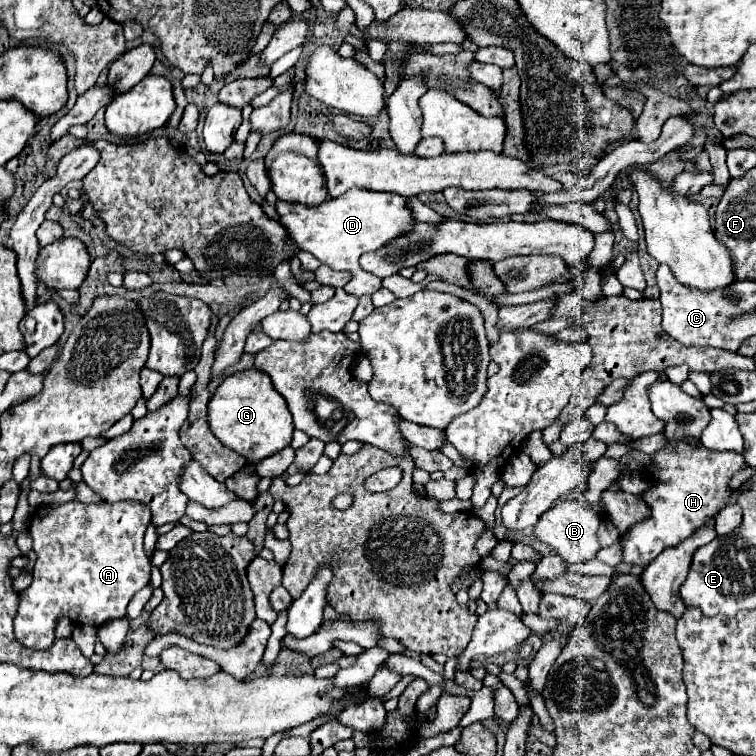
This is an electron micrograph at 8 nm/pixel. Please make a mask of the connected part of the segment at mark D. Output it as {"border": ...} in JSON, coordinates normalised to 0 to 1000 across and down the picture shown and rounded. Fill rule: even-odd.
{"border":[[[462,251],[454,259],[435,262],[414,275],[366,265],[366,280],[396,331],[411,333],[425,349],[433,349],[440,357],[462,357],[467,362],[483,333],[496,333],[507,328],[509,320],[541,310],[544,302],[549,302],[549,286],[538,272],[538,262],[515,254]]]}

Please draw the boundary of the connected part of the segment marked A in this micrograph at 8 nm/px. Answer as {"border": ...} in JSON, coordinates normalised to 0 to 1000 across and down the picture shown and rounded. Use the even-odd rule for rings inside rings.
{"border":[[[94,661],[83,669],[46,675],[38,706],[49,741],[41,754],[41,775],[25,783],[22,847],[36,857],[60,860],[73,847],[70,833],[81,815],[118,828],[165,815],[176,786],[194,775],[200,765],[200,741],[189,730],[189,706],[197,693],[200,675],[187,664],[110,667]]]}

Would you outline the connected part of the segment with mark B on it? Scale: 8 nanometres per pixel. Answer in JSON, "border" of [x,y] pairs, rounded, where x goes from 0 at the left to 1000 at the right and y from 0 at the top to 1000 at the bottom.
{"border":[[[742,661],[737,669],[731,669],[716,680],[713,690],[708,693],[705,709],[713,712],[716,717],[726,720],[750,743],[776,743],[782,738],[787,738],[790,728],[795,725],[790,717],[792,690],[795,690],[795,685],[782,672],[774,672],[761,661]]]}

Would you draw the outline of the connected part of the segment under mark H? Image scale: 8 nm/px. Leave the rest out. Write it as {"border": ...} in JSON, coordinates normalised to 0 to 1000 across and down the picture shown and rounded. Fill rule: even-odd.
{"border":[[[869,503],[858,516],[858,526],[864,548],[880,558],[877,577],[882,579],[882,587],[864,601],[861,616],[866,622],[856,627],[858,646],[845,653],[848,661],[858,669],[861,683],[851,690],[837,693],[819,712],[824,743],[851,751],[858,749],[880,725],[896,722],[925,696],[930,696],[940,683],[946,683],[967,653],[962,646],[964,635],[970,632],[970,627],[985,619],[983,603],[972,601],[970,595],[935,595],[930,593],[930,587],[917,590],[909,585],[909,579],[925,579],[925,574],[935,566],[938,540],[930,529],[909,524],[896,508],[885,503]]]}

